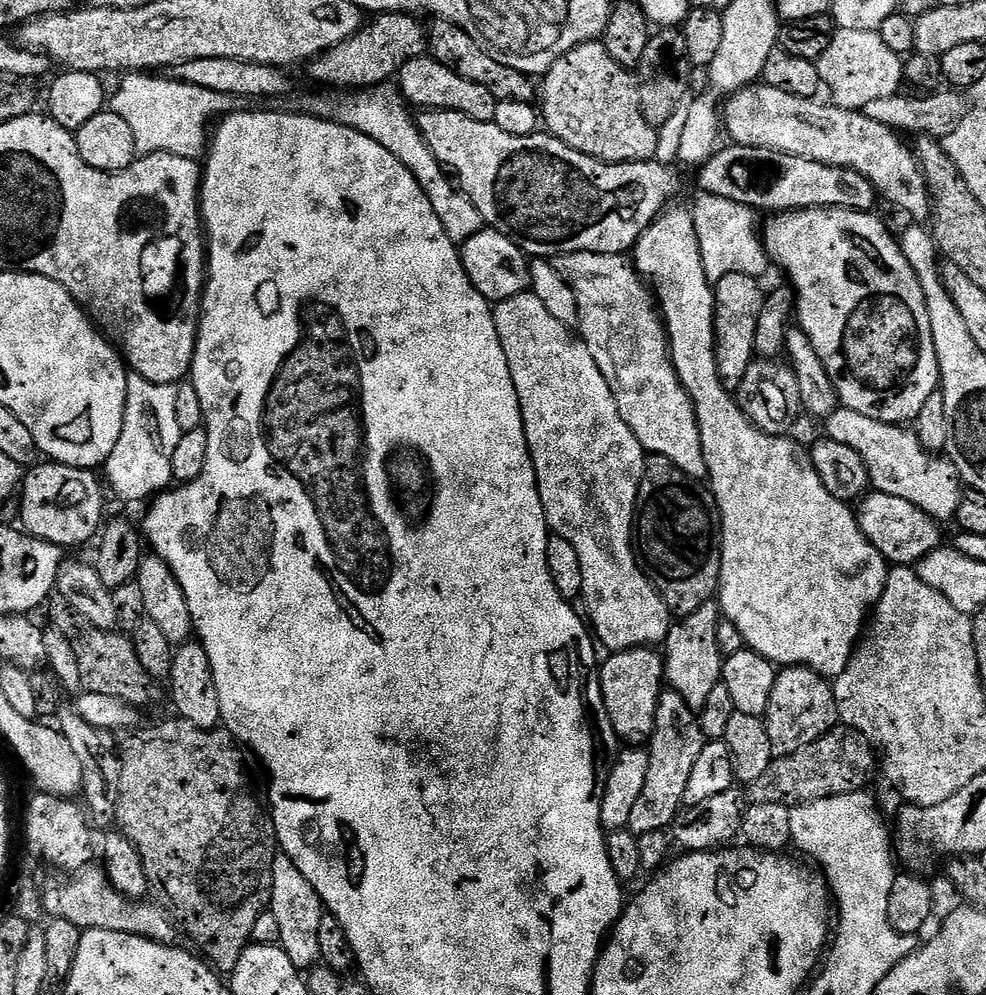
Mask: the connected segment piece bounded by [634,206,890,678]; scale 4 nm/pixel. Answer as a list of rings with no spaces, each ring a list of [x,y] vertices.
[[[676,207],[665,208],[638,238],[634,267],[649,285],[656,287],[654,300],[668,337],[672,369],[696,412],[702,454],[712,480],[710,491],[720,512],[722,566],[718,603],[723,619],[742,630],[747,647],[777,666],[812,668],[825,678],[841,676],[865,631],[870,613],[882,598],[890,565],[862,534],[855,511],[822,486],[811,455],[788,436],[768,436],[761,428],[755,428],[736,403],[735,395],[724,388],[716,365],[716,293],[702,266],[696,217],[691,207]]]

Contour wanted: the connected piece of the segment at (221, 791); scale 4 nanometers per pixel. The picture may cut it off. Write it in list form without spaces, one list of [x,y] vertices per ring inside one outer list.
[[[171,718],[172,720],[164,720],[161,724],[156,724],[153,728],[144,728],[141,732],[133,731],[131,734],[133,736],[128,736],[124,740],[124,749],[119,749],[118,756],[120,759],[120,781],[118,782],[118,798],[116,799],[116,822],[115,827],[119,831],[123,832],[126,838],[130,838],[130,842],[134,842],[134,846],[138,850],[138,854],[142,858],[142,866],[146,866],[146,878],[148,879],[148,886],[151,895],[155,897],[161,908],[172,917],[173,921],[193,940],[194,943],[200,947],[199,955],[203,957],[209,965],[214,966],[215,971],[220,974],[230,974],[234,970],[234,966],[238,966],[238,958],[242,958],[245,948],[248,947],[251,938],[252,931],[254,930],[254,922],[258,922],[258,918],[263,914],[264,911],[269,907],[270,901],[272,899],[272,878],[274,875],[274,869],[277,867],[278,861],[276,861],[276,856],[278,857],[278,845],[276,842],[276,825],[269,813],[260,805],[260,800],[256,797],[256,792],[252,789],[252,780],[248,777],[248,768],[244,765],[244,756],[239,752],[241,749],[238,747],[237,741],[233,739],[227,731],[224,730],[202,730],[198,726],[194,726],[190,722],[179,718]]]

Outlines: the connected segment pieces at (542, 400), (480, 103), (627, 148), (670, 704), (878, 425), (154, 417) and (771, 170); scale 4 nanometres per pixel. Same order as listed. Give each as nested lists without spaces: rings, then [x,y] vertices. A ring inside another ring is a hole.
[[[531,290],[518,294],[509,300],[501,300],[492,309],[494,326],[498,330],[498,338],[502,342],[502,350],[506,354],[506,362],[510,366],[510,378],[514,378],[514,390],[520,399],[522,410],[522,422],[526,442],[530,450],[530,458],[534,462],[534,474],[538,482],[538,494],[542,498],[544,513],[548,519],[549,529],[555,535],[566,538],[578,550],[578,562],[582,566],[582,590],[580,591],[583,604],[587,608],[587,619],[590,621],[591,631],[595,639],[604,643],[613,652],[624,652],[628,648],[651,648],[663,645],[669,630],[674,623],[674,617],[668,611],[668,607],[658,594],[656,587],[652,585],[647,574],[644,572],[641,561],[638,559],[637,549],[634,547],[634,517],[636,515],[636,499],[640,489],[640,479],[644,473],[644,462],[646,459],[645,448],[640,445],[638,438],[631,432],[630,426],[622,418],[618,410],[618,402],[614,402],[614,394],[602,374],[598,370],[598,362],[594,362],[594,354],[584,345],[584,341],[573,329],[566,327],[558,318],[554,318],[542,302]]]
[[[425,54],[407,60],[400,67],[398,73],[398,91],[405,101],[416,110],[450,110],[458,114],[466,114],[478,122],[493,123],[496,118],[497,100],[486,86],[478,86],[478,82],[470,82],[470,78],[462,78],[462,74],[454,74],[446,66],[432,59],[431,55]],[[416,107],[416,108],[415,108]]]
[[[602,42],[578,46],[562,54],[542,77],[543,127],[566,146],[607,164],[653,159],[659,135],[642,114],[637,83],[629,69],[610,58]]]
[[[661,691],[660,705],[654,718],[654,731],[646,745],[648,754],[646,786],[642,786],[638,802],[634,802],[627,831],[639,838],[642,834],[671,829],[673,818],[682,810],[690,770],[694,770],[694,762],[698,762],[698,754],[702,754],[705,743],[694,709],[686,706],[686,702],[682,702],[677,692]]]
[[[843,406],[830,414],[826,428],[826,435],[834,438],[834,442],[846,442],[846,446],[854,446],[854,450],[862,454],[862,462],[866,462],[868,478],[875,491],[894,494],[894,498],[906,498],[906,502],[914,502],[918,510],[937,522],[951,521],[955,517],[962,495],[960,475],[943,455],[930,455],[921,446],[915,431],[905,430],[899,424],[866,418],[866,414],[858,414]]]
[[[135,374],[128,377],[126,414],[122,422],[122,434],[118,434],[118,446],[114,446],[114,454],[110,454],[108,461],[102,465],[102,472],[108,475],[107,487],[109,489],[112,487],[128,504],[136,504],[139,500],[151,501],[173,483],[174,449],[178,446],[182,435],[174,411],[175,397],[176,385],[174,384],[155,384]]]
[[[733,144],[727,147],[721,147],[707,163],[699,167],[698,184],[705,195],[730,198],[753,210],[765,208],[768,214],[798,208],[849,208],[855,212],[872,212],[875,209],[878,201],[876,189],[853,168],[826,166],[825,163],[762,147]]]

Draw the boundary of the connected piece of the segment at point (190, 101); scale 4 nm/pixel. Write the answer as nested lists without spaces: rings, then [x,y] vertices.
[[[128,74],[121,80],[116,93],[111,93],[110,111],[130,125],[137,157],[165,152],[199,161],[210,144],[207,124],[227,116],[238,104],[237,97],[214,94],[214,90],[202,90],[202,86],[190,86],[164,74]]]

